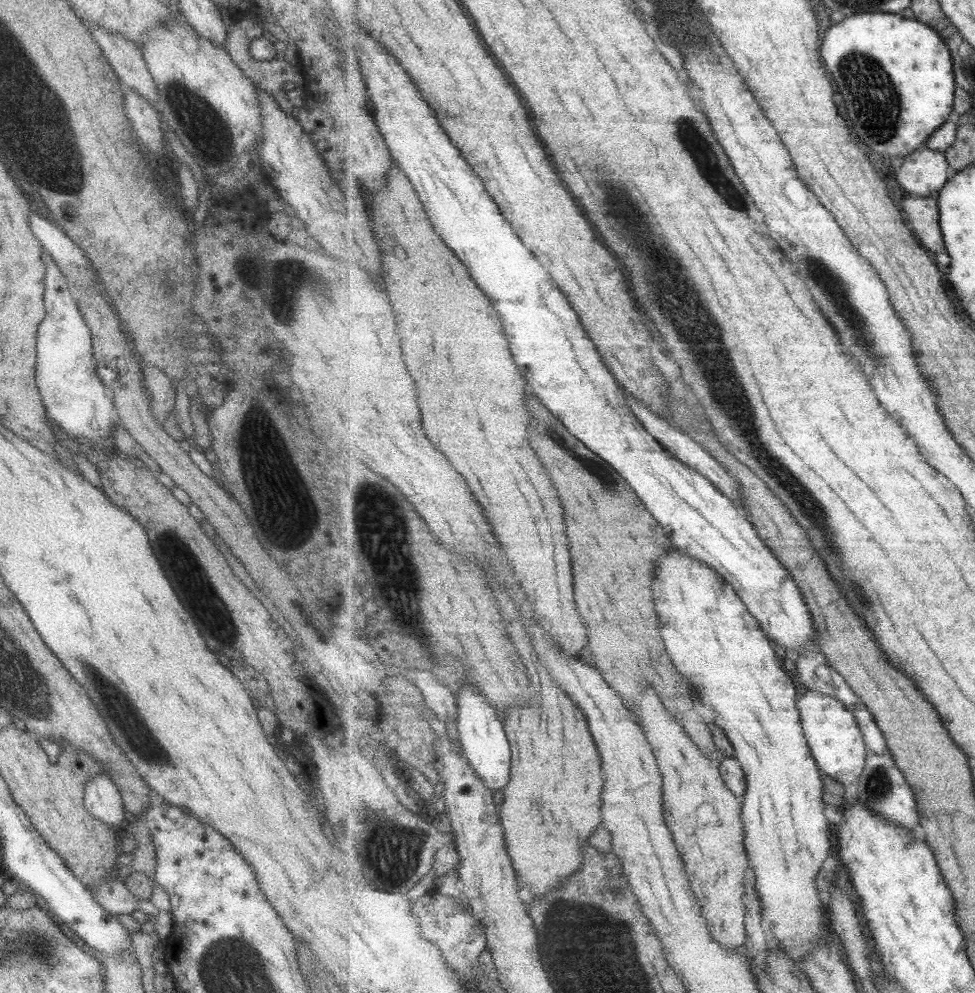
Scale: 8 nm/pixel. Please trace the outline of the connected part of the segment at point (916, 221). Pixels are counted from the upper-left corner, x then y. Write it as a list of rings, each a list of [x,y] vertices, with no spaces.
[[[907,196],[902,209],[913,226],[913,232],[922,245],[934,254],[946,250],[946,242],[940,225],[940,203],[936,196],[912,198]]]

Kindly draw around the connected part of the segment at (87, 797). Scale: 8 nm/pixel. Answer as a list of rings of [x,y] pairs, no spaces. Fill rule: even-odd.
[[[101,773],[85,785],[83,802],[85,810],[109,827],[121,827],[128,818],[117,786]]]

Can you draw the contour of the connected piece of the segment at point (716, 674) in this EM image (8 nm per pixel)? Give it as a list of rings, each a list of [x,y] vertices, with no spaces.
[[[677,548],[674,552],[666,554],[663,557],[663,562],[659,564],[657,568],[657,576],[655,576],[655,586],[653,586],[657,598],[657,614],[661,618],[661,634],[665,638],[665,644],[667,644],[667,650],[669,654],[673,656],[673,662],[677,666],[677,670],[681,670],[681,674],[685,674],[689,678],[689,682],[695,686],[695,690],[701,694],[703,702],[707,704],[715,704],[715,724],[719,724],[734,748],[734,755],[737,760],[741,763],[743,770],[746,774],[747,779],[747,790],[744,794],[743,802],[743,814],[742,818],[744,821],[745,840],[744,845],[748,851],[748,859],[752,865],[752,869],[755,872],[755,889],[757,889],[757,895],[761,899],[761,905],[763,905],[763,915],[768,917],[772,922],[770,931],[773,935],[773,941],[777,946],[781,947],[788,956],[793,957],[799,964],[802,956],[808,954],[808,948],[817,945],[819,941],[823,941],[824,936],[829,936],[830,921],[827,918],[825,912],[823,896],[821,892],[817,890],[817,872],[821,872],[823,864],[827,862],[827,858],[831,856],[831,829],[833,824],[827,820],[825,816],[825,808],[823,808],[824,802],[824,778],[822,777],[822,771],[817,764],[816,758],[813,756],[811,747],[806,737],[804,726],[802,725],[801,713],[798,707],[799,692],[797,692],[797,686],[793,684],[793,680],[789,678],[790,672],[783,667],[777,665],[777,652],[773,650],[773,644],[771,639],[768,637],[766,632],[760,627],[760,622],[755,618],[748,609],[748,606],[741,600],[738,592],[733,588],[732,584],[729,584],[716,570],[713,570],[711,566],[691,558],[688,554],[683,554]]]

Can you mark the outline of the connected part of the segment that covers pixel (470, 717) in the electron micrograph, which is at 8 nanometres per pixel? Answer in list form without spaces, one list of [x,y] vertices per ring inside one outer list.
[[[466,684],[461,689],[458,700],[458,722],[456,730],[459,742],[469,764],[476,769],[481,780],[494,793],[504,788],[511,782],[512,777],[512,746],[505,734],[504,722],[500,715],[493,710],[492,703],[474,684]]]

